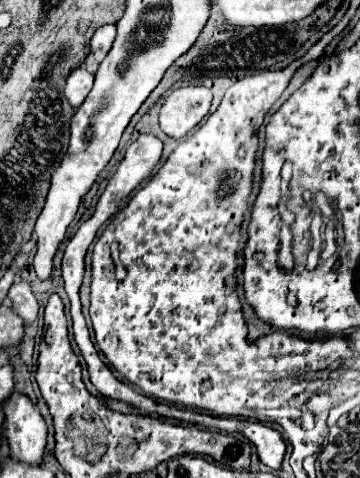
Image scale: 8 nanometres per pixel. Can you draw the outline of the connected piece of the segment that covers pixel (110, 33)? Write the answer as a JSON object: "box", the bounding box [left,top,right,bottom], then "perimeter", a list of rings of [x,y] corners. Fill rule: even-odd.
{"box":[90,24,116,53],"perimeter":[[[106,24],[102,28],[98,28],[92,36],[90,45],[91,50],[101,50],[102,52],[108,53],[112,48],[112,44],[116,37],[116,25]]]}

